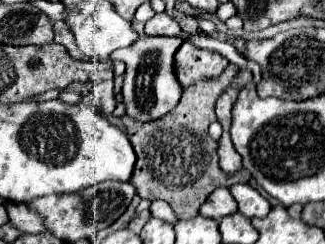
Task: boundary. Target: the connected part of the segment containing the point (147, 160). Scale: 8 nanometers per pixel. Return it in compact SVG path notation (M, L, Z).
M230 63L218 79L200 81L184 89L180 103L158 121L140 125L128 115L122 117L128 139L138 157L130 183L136 187L136 193L142 199L164 199L172 205L180 219L192 219L198 215L200 205L214 189L230 187L234 183L246 183L250 179L248 171L240 171L238 175L226 175L220 171L216 155L218 141L208 135L208 125L216 121L214 105L222 95L224 87L228 87L236 75L238 67Z

